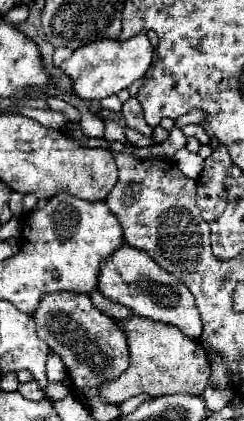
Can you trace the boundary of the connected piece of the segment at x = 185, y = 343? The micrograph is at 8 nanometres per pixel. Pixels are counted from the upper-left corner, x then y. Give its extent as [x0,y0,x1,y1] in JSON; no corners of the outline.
[98,316,210,404]

